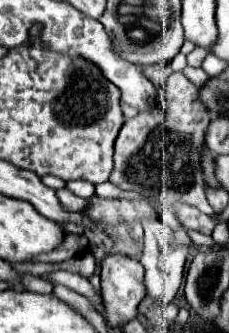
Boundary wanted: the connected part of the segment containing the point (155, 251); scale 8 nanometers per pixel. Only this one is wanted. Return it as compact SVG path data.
M150 218L142 222L144 226L144 240L146 240L146 248L144 248L144 256L140 258L144 270L146 270L146 296L154 302L158 302L160 306L166 306L174 300L182 278L184 278L184 262L186 262L186 250L184 248L172 248L170 244L170 236L172 230L170 226L162 224L158 218Z

